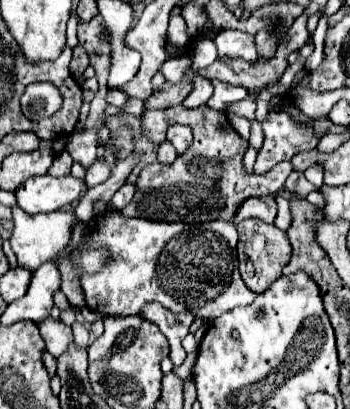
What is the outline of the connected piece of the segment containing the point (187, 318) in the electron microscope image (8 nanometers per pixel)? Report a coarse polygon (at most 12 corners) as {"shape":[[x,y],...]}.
{"shape":[[158,302],[138,314],[152,320],[170,342],[170,360],[186,360],[182,338],[194,322],[192,312],[170,312]]}

